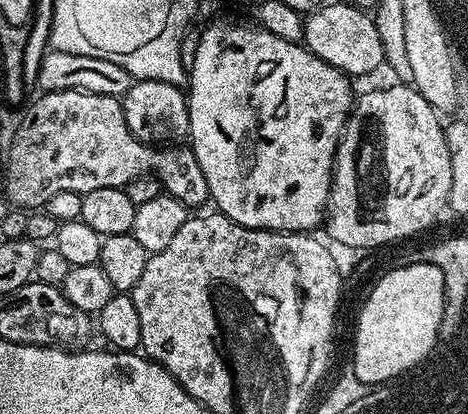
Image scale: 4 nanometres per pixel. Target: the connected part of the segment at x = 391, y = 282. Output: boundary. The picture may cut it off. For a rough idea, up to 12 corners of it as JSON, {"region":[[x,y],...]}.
{"region":[[395,269],[361,300],[352,366],[418,360],[444,315],[444,273]]}

